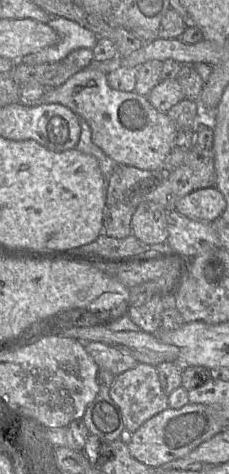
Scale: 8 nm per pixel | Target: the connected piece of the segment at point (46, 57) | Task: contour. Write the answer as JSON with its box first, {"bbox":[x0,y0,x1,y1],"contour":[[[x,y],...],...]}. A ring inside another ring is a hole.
{"bbox":[19,17,99,65],"contour":[[[63,17],[51,18],[47,24],[59,35],[59,42],[53,46],[23,56],[19,59],[20,63],[26,65],[54,63],[64,59],[76,49],[94,48],[99,40],[99,37],[93,32]]]}

